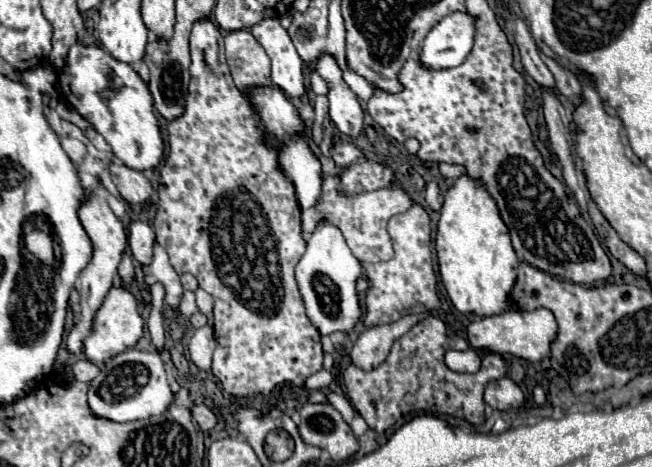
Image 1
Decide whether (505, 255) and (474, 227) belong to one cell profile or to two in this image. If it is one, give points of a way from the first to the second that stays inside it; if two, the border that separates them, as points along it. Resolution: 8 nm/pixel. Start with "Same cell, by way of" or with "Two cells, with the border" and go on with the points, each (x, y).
Same cell, by way of (491, 272), (472, 232)

